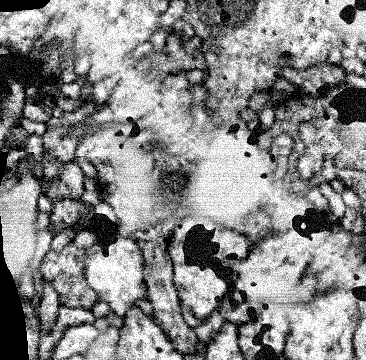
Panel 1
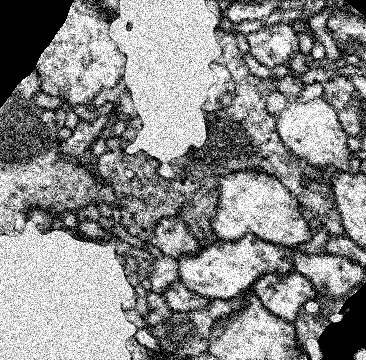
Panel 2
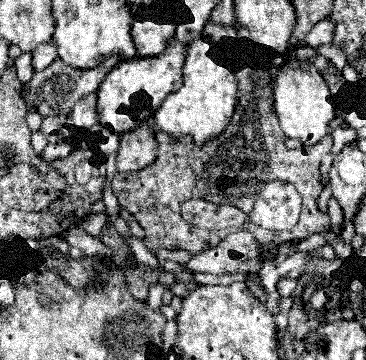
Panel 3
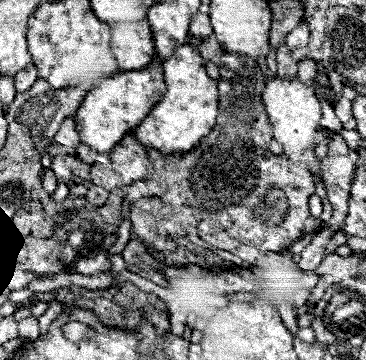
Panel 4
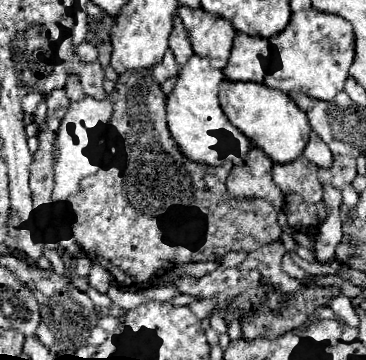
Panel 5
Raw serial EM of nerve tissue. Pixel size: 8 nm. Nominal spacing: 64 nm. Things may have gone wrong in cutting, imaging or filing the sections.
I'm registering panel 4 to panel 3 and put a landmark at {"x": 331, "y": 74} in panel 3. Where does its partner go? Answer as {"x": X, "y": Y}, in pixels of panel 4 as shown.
{"x": 314, "y": 73}

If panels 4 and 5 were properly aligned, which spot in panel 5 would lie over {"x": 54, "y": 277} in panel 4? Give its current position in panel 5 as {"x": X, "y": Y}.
{"x": 354, "y": 272}

